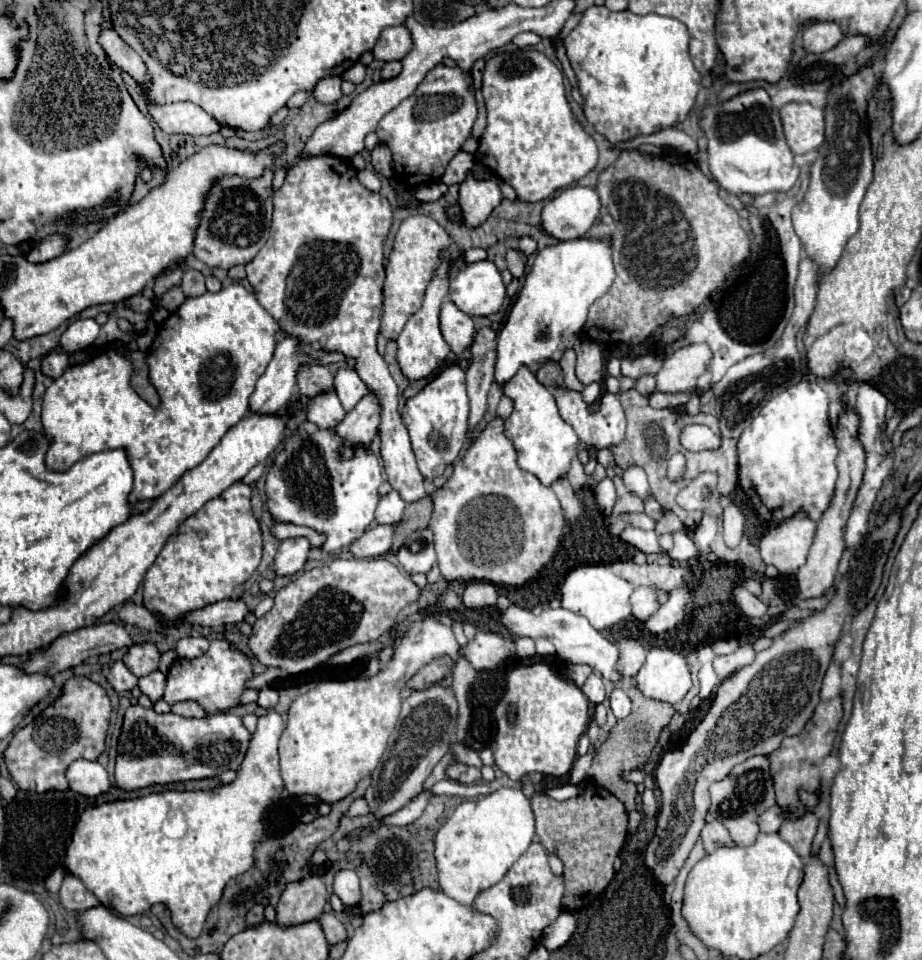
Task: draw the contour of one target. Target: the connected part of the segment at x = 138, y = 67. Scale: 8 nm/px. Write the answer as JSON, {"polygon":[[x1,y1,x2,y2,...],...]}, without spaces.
{"polygon":[[103,28,101,36,99,36,99,44,103,46,105,54,109,56,109,60,113,64,117,64,121,70,125,70,133,80,137,80,139,84,147,86,149,84,149,74,145,72,145,64,141,60,141,56,137,56,137,52,133,52,119,36,115,30,111,28]]}

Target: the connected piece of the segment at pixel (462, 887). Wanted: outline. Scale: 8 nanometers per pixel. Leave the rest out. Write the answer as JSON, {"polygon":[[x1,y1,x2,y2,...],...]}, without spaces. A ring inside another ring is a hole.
{"polygon":[[503,786,483,798,465,800,453,816,439,828,435,838,435,858,439,886,445,896,471,906,481,888,497,884,517,858,529,848,535,836,531,800,519,788]]}

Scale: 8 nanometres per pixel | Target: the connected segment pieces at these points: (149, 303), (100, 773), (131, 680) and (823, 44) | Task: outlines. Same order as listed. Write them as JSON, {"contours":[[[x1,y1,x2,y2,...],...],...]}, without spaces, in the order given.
{"contours":[[[141,294,129,298,127,304,129,304,133,310,137,310,137,312,149,312,149,310,153,308,153,300,147,300,147,298,141,296]],[[75,760,67,768,67,782,73,792,83,796,97,796,107,792,111,782,107,770,97,760]],[[121,660,111,666,111,672,109,672,107,680,115,688,117,694,121,694,125,690,133,690,137,686,137,676,133,676]],[[815,22,805,28,803,32,803,48,811,54,827,52,829,48,835,48,843,38,843,32,833,22]]]}

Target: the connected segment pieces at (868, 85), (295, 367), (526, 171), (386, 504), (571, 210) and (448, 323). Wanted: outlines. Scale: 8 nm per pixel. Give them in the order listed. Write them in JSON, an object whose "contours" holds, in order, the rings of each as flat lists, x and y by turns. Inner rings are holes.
{"contours":[[[871,66,859,68,857,74,845,78,841,84,831,86,827,104,825,104,825,142,817,150,817,160,811,166,811,182,803,196,803,202,799,202,793,208,793,226,797,236,803,242,803,248,807,256,817,264,819,272,829,272,833,264,841,258,841,252,845,248,845,242,857,232,859,228,859,206,865,196,867,186,873,180,873,156,871,156,871,142,867,136,867,96,875,86,875,74]],[[287,336,287,338,283,338,277,344,275,354,273,354,273,360,267,364,265,372,261,374,261,378,255,384,253,394,249,396,249,410,251,412,255,412,255,414,279,414,281,410,285,410,285,406,289,404,289,400,291,400,293,392,295,392,297,372,299,372,301,364,330,364,343,362,346,358,339,352,330,352,319,359,309,358,309,356,301,354,297,348,299,348,299,340,293,338,293,336]],[[515,50,495,54,485,62,481,94,487,106,487,128,479,140,475,158,485,164,487,154,487,168,491,168,497,178,501,178,517,192,517,200,545,200,553,192,567,188,579,178,583,178,597,164,597,144,573,118,573,112,565,98,563,74,545,54,537,50]],[[389,492,387,496,383,496,377,504,377,510,375,510,375,522,385,526,385,524,397,524,403,516,403,510,405,510,405,502,401,500,401,496,397,496,397,492]],[[571,186,543,206,541,226,557,240,573,240,587,234,597,222,597,212,597,192,593,188]],[[451,300,441,304,441,332,455,354,461,354,475,336,475,326,469,314,461,312]]]}

